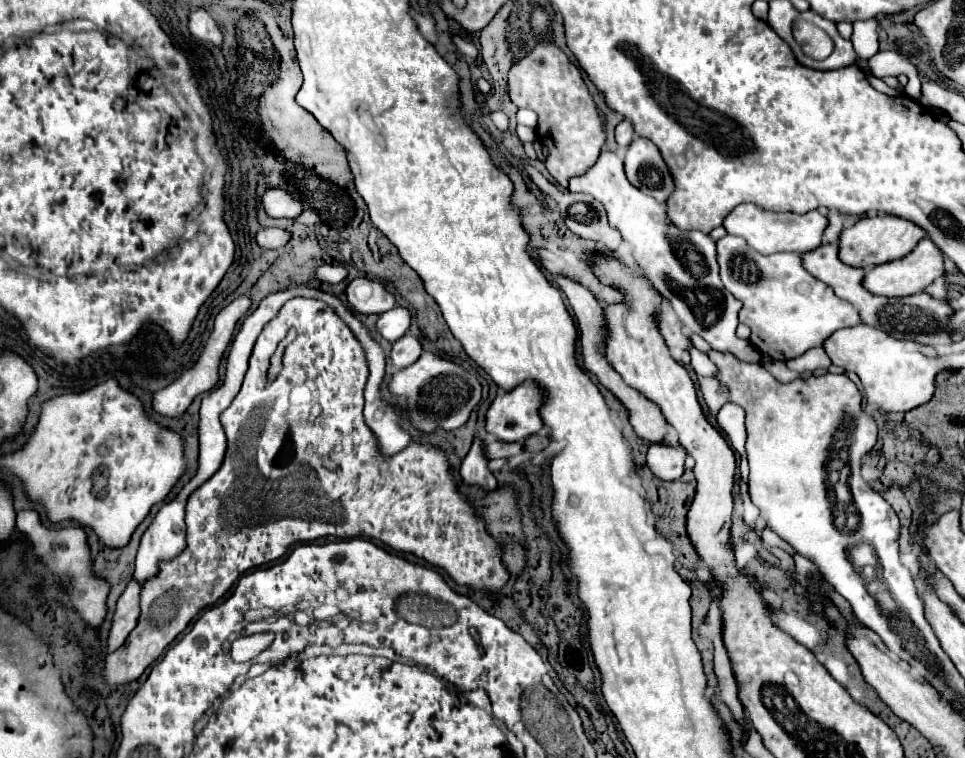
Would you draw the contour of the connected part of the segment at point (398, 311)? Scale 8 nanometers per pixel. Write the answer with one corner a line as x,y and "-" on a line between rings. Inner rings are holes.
392,308
384,314
378,316
378,322
376,322
376,332
388,340
388,342
396,342
398,338
402,338
410,326
410,318
412,318
412,312
408,308

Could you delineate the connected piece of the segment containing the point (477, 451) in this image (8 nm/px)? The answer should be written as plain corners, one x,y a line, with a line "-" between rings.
476,438
470,452
466,454
466,458
460,464
460,478
464,484
468,486
476,486
484,492
492,492
496,490
496,478
492,476
492,472
488,470
488,460
482,452
482,442

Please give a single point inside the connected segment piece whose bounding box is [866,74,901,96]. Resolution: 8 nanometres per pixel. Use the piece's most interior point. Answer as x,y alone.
878,84

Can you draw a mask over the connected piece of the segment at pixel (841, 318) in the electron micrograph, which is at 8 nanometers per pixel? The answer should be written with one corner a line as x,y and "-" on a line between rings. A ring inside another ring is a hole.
724,236
718,240
716,252
724,286
744,304
740,310
740,322
752,330
750,344
772,360
788,362
798,358
806,350
822,346
824,338
832,332
860,322
860,316
850,302
838,298
830,286
802,268
800,254
764,256
738,236

